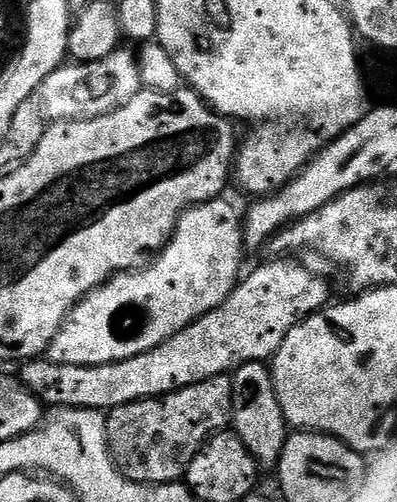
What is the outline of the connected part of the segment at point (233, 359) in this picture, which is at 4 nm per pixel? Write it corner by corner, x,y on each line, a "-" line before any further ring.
266,262
263,266
256,267
247,278
245,275
215,310
209,310
191,326
176,332
176,336
164,340
164,344
148,352
140,352
140,356
99,366
60,364
50,361
49,357
39,356
21,363
20,383
29,394
33,394
47,407
71,406
81,410
109,412
117,406
141,398
158,398
161,394
171,394
173,390
203,382
217,374
226,374
233,371
235,366
243,366
246,362
266,362
273,359
290,329
315,310
322,309
327,302
325,284
308,267
301,266
298,262

